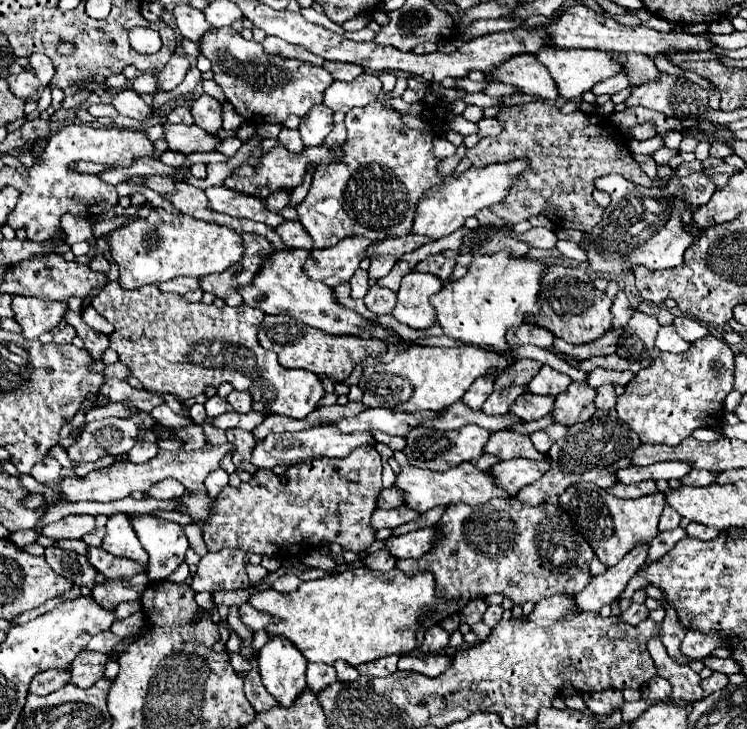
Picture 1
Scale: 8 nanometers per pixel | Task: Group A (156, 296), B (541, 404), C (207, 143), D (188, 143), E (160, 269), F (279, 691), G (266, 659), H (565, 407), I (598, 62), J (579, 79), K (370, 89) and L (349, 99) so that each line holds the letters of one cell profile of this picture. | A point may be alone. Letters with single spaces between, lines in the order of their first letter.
A
B
C D
E
F G
H
I J
K L

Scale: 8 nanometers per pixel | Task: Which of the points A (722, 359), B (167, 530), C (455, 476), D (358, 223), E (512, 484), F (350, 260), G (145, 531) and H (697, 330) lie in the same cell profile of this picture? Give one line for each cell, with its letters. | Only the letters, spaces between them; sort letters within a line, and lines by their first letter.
A
B G
C
D
E
F
H

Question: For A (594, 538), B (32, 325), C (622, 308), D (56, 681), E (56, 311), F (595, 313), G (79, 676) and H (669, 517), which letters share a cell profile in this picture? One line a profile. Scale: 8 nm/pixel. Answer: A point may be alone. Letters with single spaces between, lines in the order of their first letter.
A
B E
C
D
F
G
H

